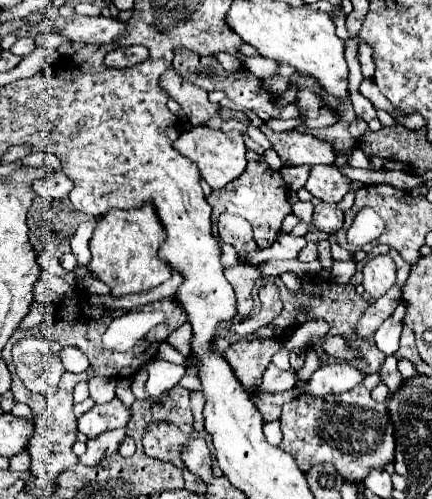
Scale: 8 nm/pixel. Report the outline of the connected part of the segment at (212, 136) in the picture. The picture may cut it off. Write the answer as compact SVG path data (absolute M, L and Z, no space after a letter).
M191 127L189 131L183 131L179 135L179 139L173 143L173 147L183 153L185 157L189 157L191 161L197 163L201 177L211 185L211 189L221 189L227 183L231 183L233 179L237 179L245 167L247 167L247 159L245 159L245 145L243 145L243 137L241 133L233 131L233 133L223 133L221 129L209 129L209 127Z

